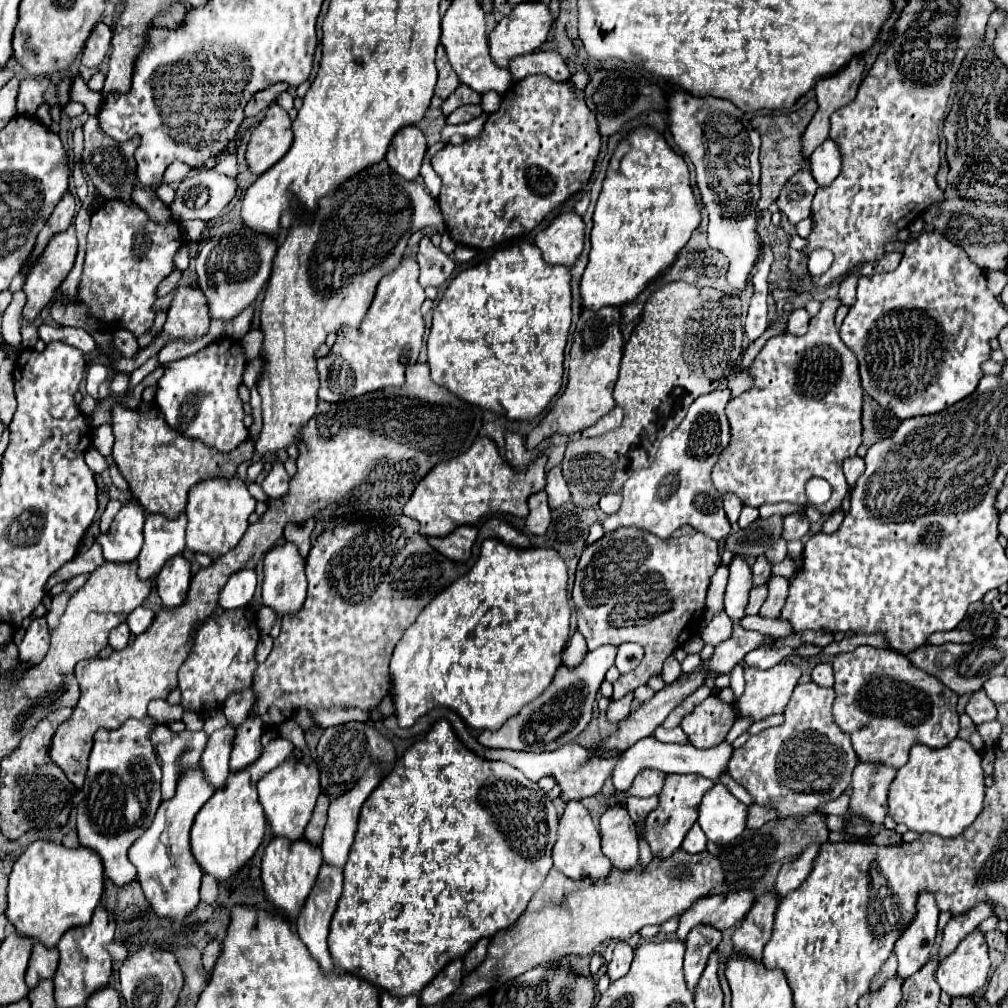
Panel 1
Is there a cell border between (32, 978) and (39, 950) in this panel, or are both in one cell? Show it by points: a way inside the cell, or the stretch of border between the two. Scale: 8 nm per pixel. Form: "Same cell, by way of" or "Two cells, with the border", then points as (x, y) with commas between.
Same cell, by way of (35, 964)

